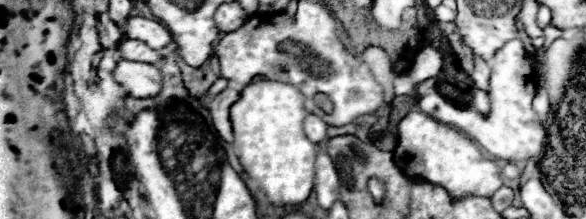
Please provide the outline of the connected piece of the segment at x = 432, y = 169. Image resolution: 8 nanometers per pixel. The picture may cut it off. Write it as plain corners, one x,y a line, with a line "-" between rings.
410,110
400,120
398,146
410,156
410,160
414,160
414,180
442,186
450,200
460,200
466,196
492,198
494,192
504,186
500,166
486,158
480,146
468,134
442,124
420,110

